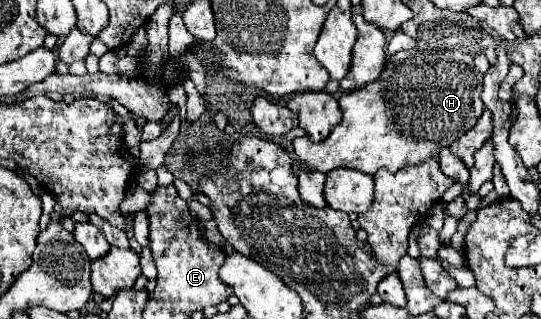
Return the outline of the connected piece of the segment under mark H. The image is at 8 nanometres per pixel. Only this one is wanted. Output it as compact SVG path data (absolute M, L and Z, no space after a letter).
M402 50L388 56L376 80L338 98L344 118L328 138L312 142L304 134L292 140L292 152L298 168L306 172L326 174L334 168L356 168L364 174L376 174L380 168L398 172L428 158L438 158L440 148L466 134L484 112L480 94L482 74L468 54Z

